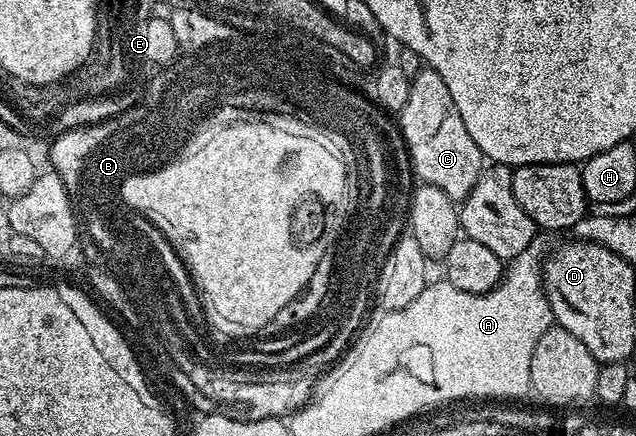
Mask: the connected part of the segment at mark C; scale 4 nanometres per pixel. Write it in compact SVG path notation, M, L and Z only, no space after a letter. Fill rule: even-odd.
M423 66L420 73L410 80L408 105L400 113L400 130L410 154L413 174L427 186L440 189L455 203L466 199L480 177L484 166L482 150L472 141L468 129L464 129L464 117L444 85L444 77L430 67Z

